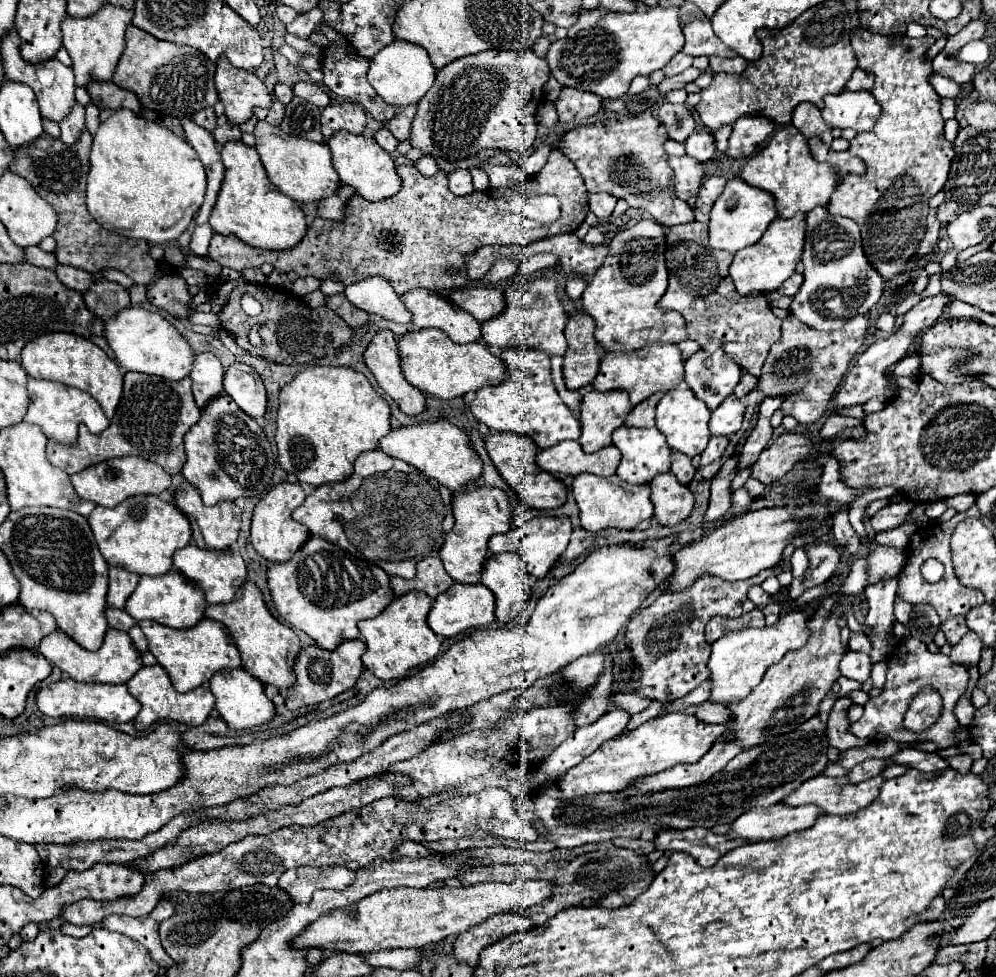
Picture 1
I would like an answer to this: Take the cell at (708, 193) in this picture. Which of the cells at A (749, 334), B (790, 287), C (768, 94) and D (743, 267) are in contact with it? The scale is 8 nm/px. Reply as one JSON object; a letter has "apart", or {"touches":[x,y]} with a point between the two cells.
{"A":{"touches":[701,222]},"B":"apart","C":"apart","D":"apart"}

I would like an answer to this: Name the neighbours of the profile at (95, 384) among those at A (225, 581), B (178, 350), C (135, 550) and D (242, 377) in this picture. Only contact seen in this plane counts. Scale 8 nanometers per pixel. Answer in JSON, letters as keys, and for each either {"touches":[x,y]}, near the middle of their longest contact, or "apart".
{"A":"apart","B":{"touches":[118,365]},"C":"apart","D":"apart"}

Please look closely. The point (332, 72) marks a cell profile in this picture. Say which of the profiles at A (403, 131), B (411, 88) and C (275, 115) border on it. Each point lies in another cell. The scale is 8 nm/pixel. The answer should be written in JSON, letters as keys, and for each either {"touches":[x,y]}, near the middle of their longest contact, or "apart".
{"A":{"touches":[392,117]},"B":{"touches":[375,90]},"C":"apart"}

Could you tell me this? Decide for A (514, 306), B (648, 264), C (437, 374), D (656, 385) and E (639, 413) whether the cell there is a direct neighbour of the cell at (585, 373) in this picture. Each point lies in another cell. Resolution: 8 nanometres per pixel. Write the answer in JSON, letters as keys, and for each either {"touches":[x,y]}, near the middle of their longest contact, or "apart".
{"A":{"touches":[564,335]},"B":{"touches":[594,329]},"C":"apart","D":{"touches":[598,369]},"E":"apart"}

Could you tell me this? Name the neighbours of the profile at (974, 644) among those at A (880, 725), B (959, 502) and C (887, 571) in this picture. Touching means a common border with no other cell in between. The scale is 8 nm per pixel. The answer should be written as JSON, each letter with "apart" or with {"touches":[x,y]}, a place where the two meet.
{"A":{"touches":[955,662]},"B":"apart","C":"apart"}

